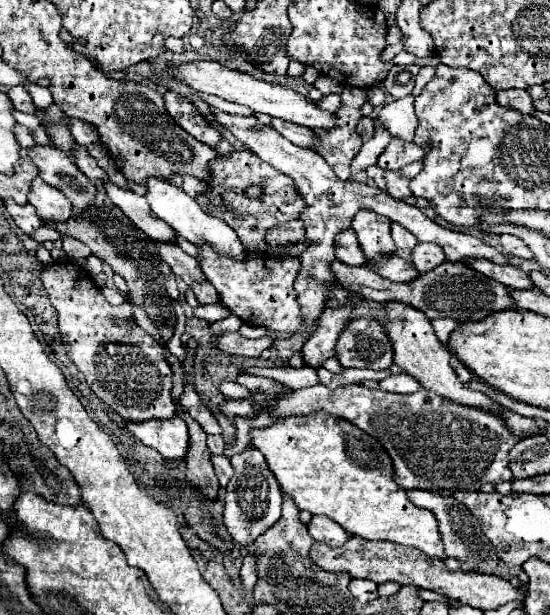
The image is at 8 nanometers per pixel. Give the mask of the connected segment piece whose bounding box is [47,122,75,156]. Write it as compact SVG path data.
M55 122L55 124L47 124L47 132L51 134L51 138L53 138L53 144L57 146L57 148L61 148L67 156L71 156L71 146L73 146L73 136L71 136L71 132L69 132L69 128L63 124L63 122Z

